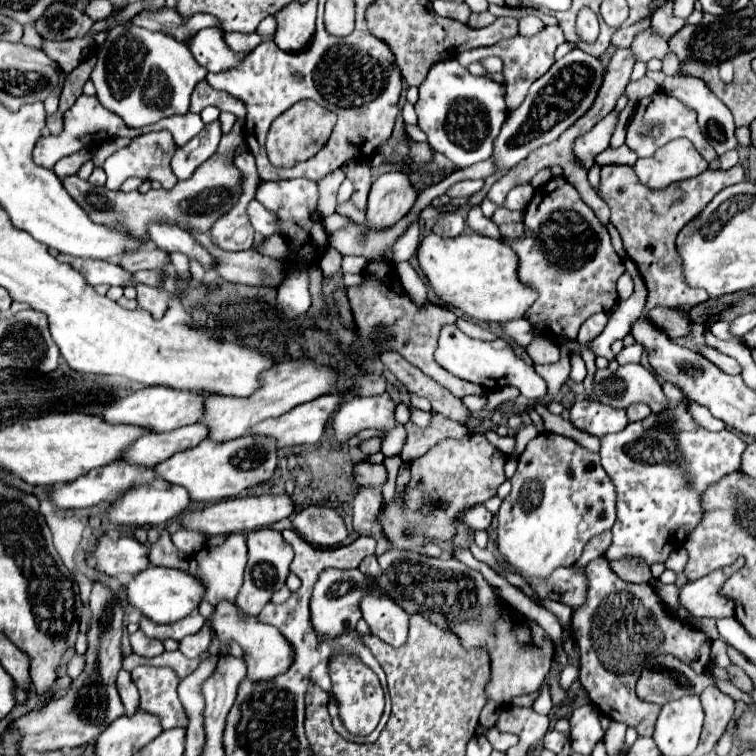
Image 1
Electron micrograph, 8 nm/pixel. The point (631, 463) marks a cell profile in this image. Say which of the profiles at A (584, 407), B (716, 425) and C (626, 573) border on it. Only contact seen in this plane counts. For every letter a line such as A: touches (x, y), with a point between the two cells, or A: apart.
A: touches (614, 432)
B: touches (697, 423)
C: touches (631, 557)

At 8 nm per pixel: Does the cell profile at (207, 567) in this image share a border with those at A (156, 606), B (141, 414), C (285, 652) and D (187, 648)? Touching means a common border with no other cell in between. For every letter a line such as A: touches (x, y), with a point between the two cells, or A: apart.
A: touches (201, 582)
B: apart
C: touches (225, 600)
D: apart

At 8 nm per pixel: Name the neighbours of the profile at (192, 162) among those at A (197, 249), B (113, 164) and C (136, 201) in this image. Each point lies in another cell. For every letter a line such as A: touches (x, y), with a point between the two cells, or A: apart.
A: apart
B: touches (171, 166)
C: touches (198, 167)

